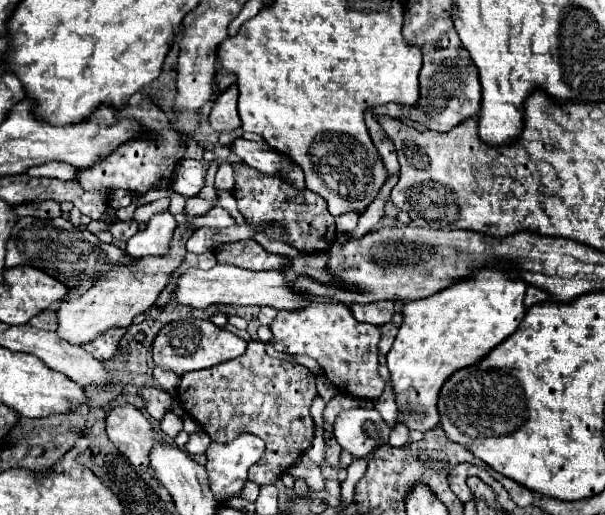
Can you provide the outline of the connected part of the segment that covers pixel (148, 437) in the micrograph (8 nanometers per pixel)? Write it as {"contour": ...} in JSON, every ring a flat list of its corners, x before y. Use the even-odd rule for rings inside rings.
{"contour":[[130,404,116,406,106,416,106,432,112,444,124,454,134,468,150,466,150,450,156,444,166,444,166,438,158,434,140,410]]}

